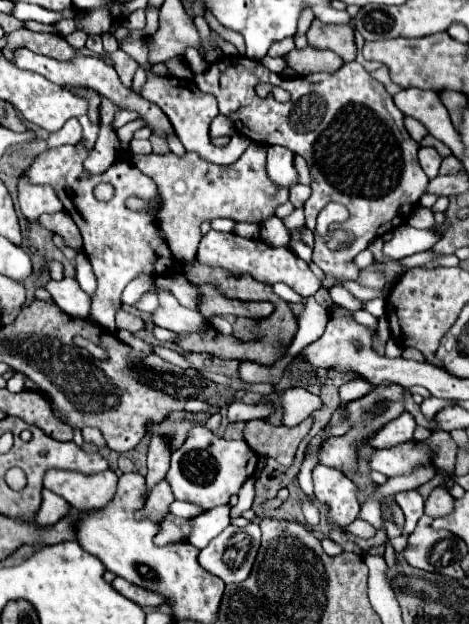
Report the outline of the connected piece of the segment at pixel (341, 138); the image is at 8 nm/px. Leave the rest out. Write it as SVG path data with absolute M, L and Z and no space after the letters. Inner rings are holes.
M245 56L221 58L211 64L207 72L195 76L195 84L201 92L217 98L219 112L233 120L239 134L265 146L285 146L307 160L311 172L311 196L305 202L307 228L315 232L315 220L329 202L339 202L349 210L343 228L357 236L353 256L345 252L335 254L325 246L329 232L325 236L315 232L313 262L325 272L325 290L347 280L355 282L361 274L353 262L355 256L365 250L373 238L405 224L429 182L417 160L419 144L405 132L403 114L383 84L371 78L359 62L343 64L337 74L287 78L261 68L257 60ZM259 82L271 82L289 90L291 102L279 104L273 98L261 100L255 94Z

